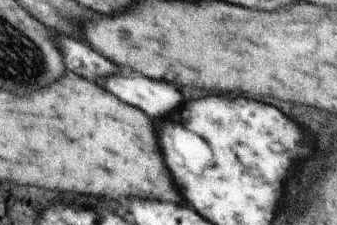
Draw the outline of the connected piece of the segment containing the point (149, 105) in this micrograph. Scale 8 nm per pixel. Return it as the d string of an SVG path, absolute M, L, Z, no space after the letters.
M125 70L113 78L105 80L105 90L111 90L111 94L119 94L123 102L131 102L131 106L139 106L145 114L151 114L151 118L165 118L169 112L179 108L181 94L163 82L153 82L147 78L135 78L129 76Z

